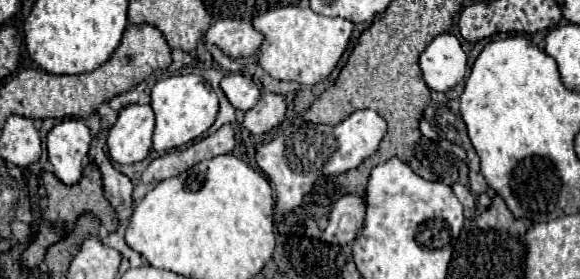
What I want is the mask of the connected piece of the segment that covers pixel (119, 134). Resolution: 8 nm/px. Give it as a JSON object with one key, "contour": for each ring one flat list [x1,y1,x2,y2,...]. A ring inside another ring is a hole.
{"contour":[[127,105,109,131,107,145,115,163,143,161,151,149,155,115,151,105]]}

